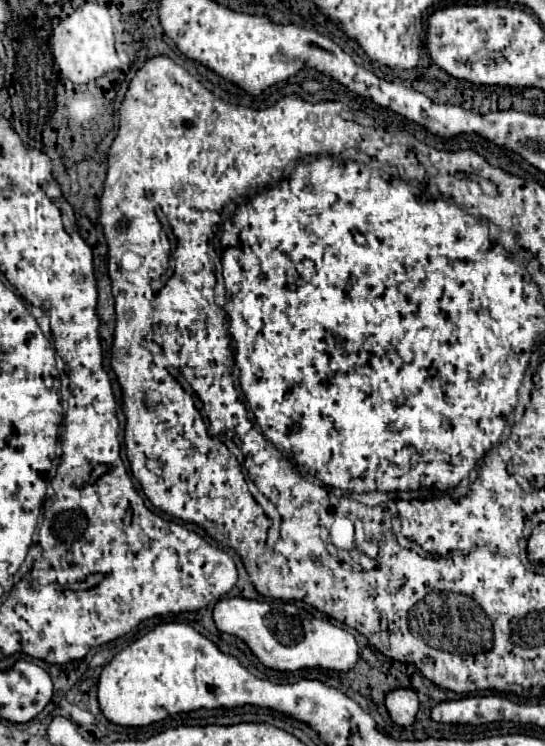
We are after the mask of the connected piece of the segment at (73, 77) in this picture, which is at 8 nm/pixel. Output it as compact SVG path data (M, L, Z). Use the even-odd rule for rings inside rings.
M84 3L80 5L70 17L66 17L52 35L52 53L60 67L60 73L70 79L72 83L86 85L104 77L106 73L120 67L116 55L116 39L112 31L110 13L104 5L98 3Z

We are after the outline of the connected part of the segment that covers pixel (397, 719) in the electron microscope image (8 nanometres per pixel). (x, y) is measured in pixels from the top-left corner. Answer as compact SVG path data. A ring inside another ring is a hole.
M396 689L386 695L386 709L396 725L412 725L418 713L418 697L412 689Z

